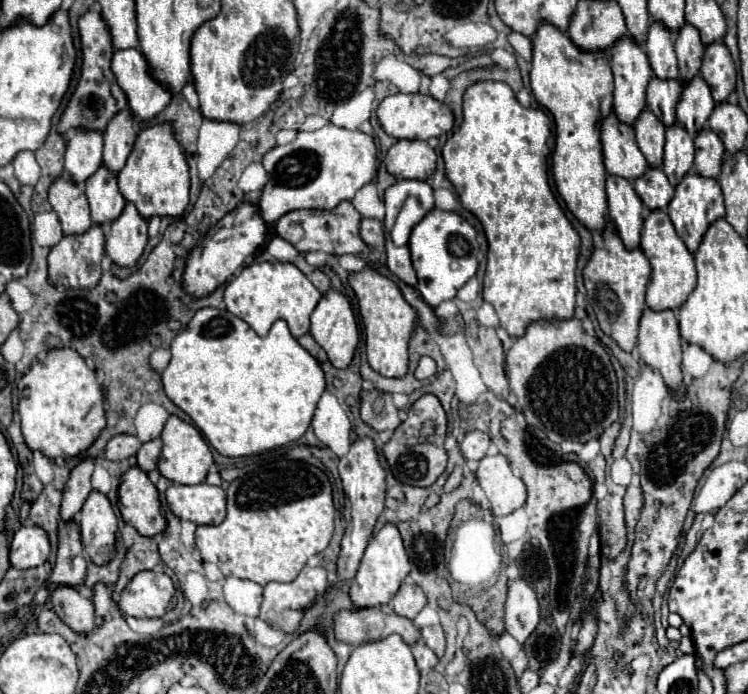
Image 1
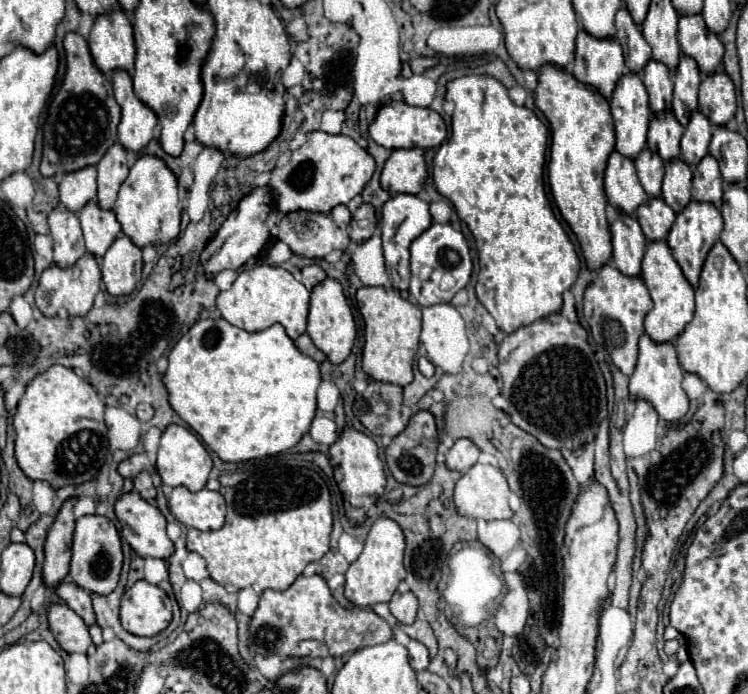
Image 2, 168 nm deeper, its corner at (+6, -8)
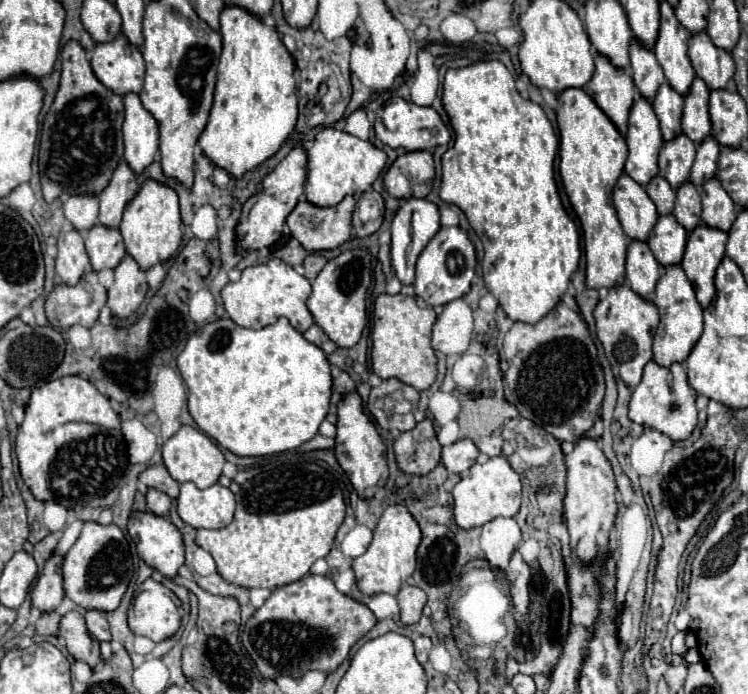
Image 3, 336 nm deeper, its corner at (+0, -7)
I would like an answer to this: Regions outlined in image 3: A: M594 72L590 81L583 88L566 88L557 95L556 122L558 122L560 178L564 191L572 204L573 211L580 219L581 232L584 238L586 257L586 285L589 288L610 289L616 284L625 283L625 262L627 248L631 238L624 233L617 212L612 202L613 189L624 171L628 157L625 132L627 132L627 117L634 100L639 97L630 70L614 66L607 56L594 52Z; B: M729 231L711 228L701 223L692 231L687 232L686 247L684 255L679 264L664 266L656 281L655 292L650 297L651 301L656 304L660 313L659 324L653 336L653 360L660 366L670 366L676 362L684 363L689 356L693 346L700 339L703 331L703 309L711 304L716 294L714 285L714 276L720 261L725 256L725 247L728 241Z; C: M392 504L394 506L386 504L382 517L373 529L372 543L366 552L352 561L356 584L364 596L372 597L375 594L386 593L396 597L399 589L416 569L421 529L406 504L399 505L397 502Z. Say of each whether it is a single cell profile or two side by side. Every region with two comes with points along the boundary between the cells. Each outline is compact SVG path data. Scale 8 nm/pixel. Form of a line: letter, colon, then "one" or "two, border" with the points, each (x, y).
A: two, border (583, 88), (615, 127), (624, 135)
B: two, border (678, 265), (690, 282), (697, 302), (703, 308)
C: one

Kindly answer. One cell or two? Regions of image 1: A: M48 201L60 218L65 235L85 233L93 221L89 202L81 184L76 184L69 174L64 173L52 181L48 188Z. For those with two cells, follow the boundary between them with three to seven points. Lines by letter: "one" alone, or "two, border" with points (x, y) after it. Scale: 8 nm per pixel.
A: one

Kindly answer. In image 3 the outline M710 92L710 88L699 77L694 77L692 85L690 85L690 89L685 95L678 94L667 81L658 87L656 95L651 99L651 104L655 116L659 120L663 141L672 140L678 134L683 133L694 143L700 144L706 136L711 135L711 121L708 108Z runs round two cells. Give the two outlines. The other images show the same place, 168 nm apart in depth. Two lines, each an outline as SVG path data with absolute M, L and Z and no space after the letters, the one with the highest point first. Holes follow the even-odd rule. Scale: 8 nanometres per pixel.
M694 77L688 93L684 95L681 133L690 140L700 144L706 136L711 135L711 121L708 101L710 88L699 77Z
M666 81L658 87L651 104L659 120L663 141L672 140L681 134L684 95L678 94Z

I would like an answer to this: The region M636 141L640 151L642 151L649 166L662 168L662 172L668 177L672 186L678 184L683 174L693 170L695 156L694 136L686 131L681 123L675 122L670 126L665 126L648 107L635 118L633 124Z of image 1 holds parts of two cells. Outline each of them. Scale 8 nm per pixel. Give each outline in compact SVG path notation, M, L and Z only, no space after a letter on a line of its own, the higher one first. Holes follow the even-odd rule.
M648 107L635 118L633 124L636 141L649 166L661 167L666 126Z
M681 123L666 126L661 168L672 186L678 184L683 174L693 170L694 156L694 136Z

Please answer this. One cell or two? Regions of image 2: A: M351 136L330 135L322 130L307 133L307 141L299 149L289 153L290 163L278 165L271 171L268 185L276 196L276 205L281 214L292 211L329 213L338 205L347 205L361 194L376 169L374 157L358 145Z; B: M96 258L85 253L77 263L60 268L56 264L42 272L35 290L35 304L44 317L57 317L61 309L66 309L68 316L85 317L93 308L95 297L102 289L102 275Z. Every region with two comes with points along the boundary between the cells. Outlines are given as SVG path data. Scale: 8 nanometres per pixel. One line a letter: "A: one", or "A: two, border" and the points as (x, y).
A: one
B: one

